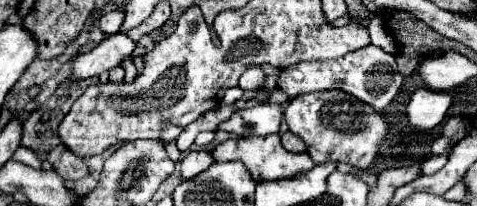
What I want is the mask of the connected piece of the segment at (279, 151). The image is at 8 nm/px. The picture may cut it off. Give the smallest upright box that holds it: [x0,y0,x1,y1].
[211,134,317,182]

